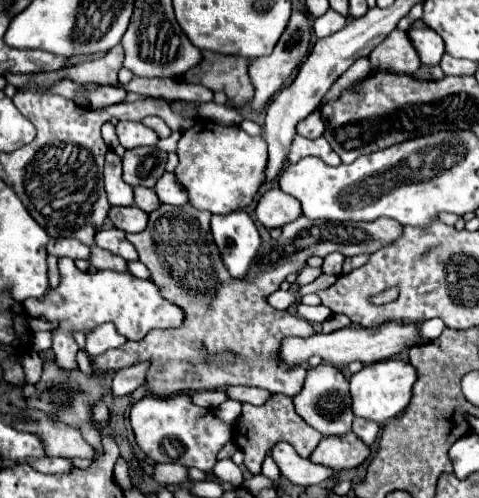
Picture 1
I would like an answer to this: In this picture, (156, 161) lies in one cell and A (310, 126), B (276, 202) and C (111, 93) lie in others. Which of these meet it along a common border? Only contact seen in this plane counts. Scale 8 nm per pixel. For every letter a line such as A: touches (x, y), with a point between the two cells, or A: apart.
A: apart
B: apart
C: apart

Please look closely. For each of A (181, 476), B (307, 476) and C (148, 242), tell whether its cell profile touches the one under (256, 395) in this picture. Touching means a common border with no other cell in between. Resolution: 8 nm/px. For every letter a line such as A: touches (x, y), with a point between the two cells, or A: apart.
A: apart
B: apart
C: touches (250, 386)

